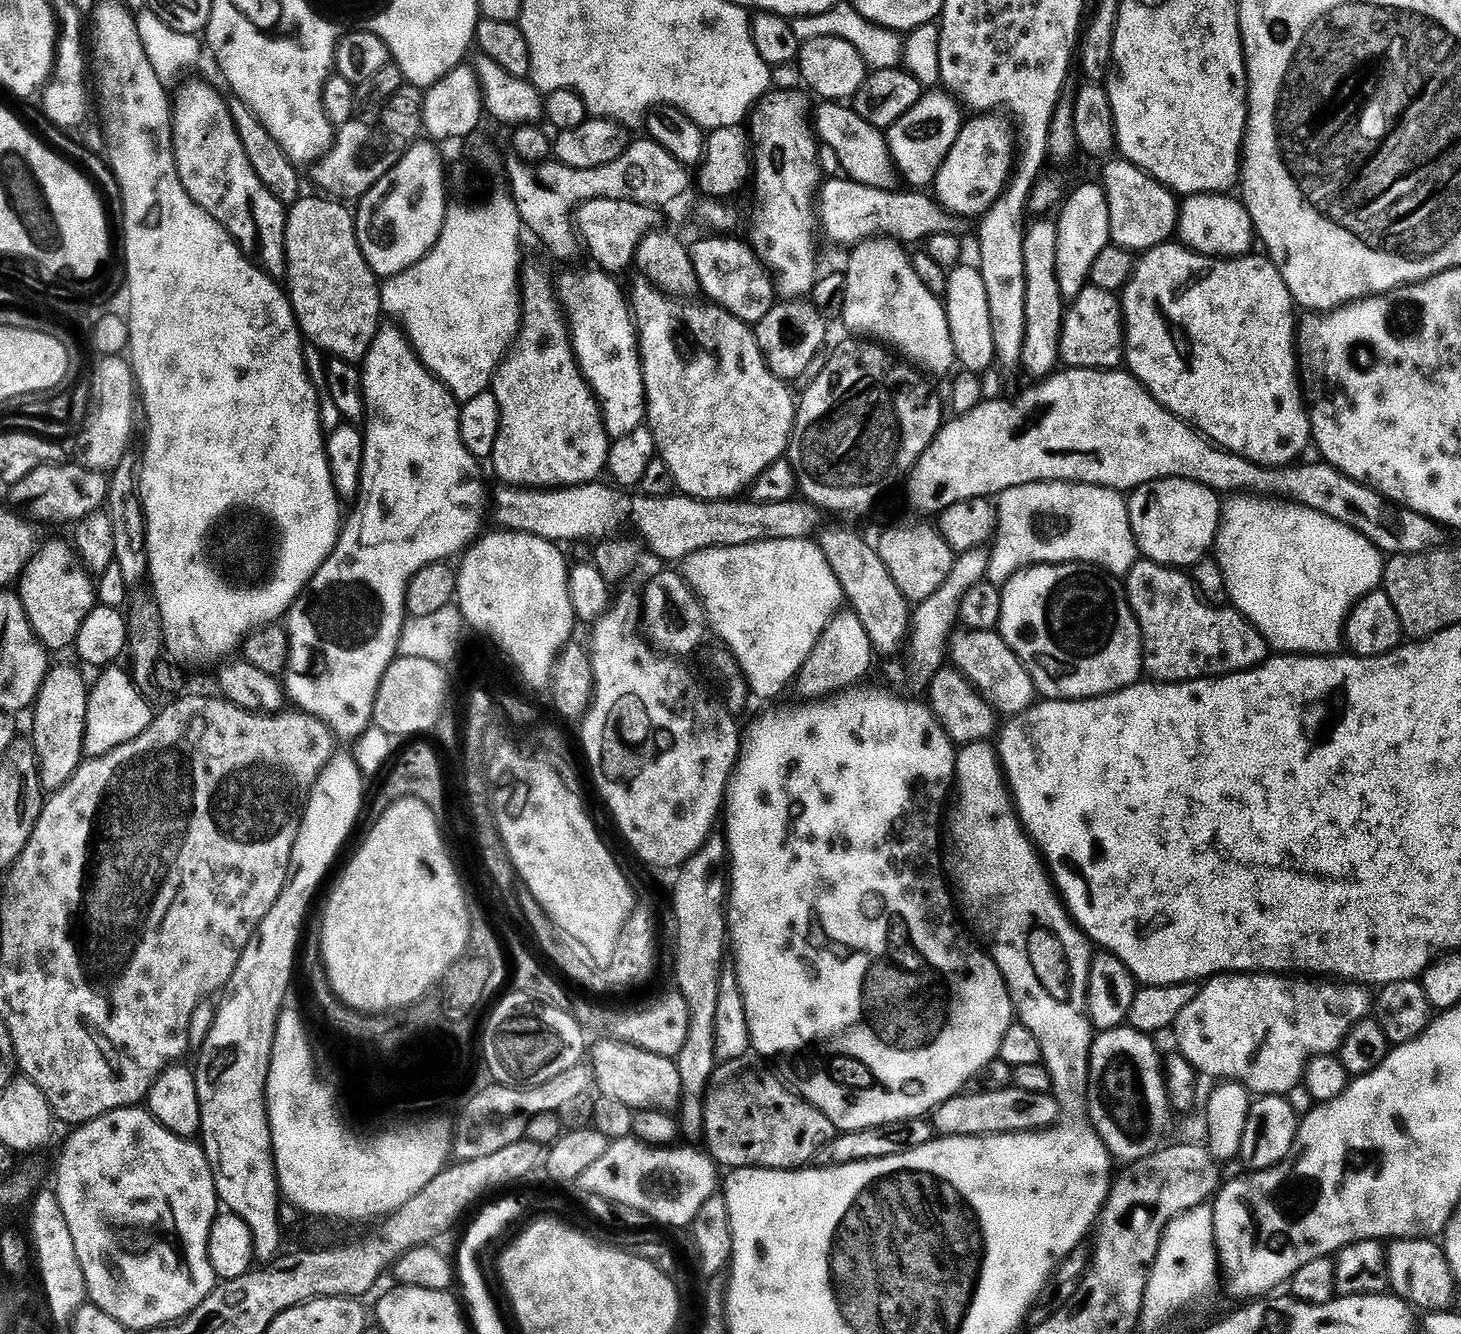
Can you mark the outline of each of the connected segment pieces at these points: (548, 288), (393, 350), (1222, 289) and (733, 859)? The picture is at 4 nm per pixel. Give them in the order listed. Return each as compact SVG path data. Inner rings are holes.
M525 267L522 272L522 315L520 318L520 332L516 335L516 343L512 345L507 356L500 363L500 369L490 382L490 391L498 398L498 406L502 414L502 422L498 430L498 442L494 444L494 454L490 467L496 471L499 483L513 488L575 488L578 484L591 484L601 479L602 473L608 466L608 450L610 437L604 425L604 415L600 413L600 404L592 392L592 387L580 373L580 364L576 361L576 352L572 348L572 338L568 330L568 321L564 309L560 307L560 297L551 280L540 268Z
M392 322L385 323L380 327L374 342L370 342L370 350L364 355L362 375L364 377L364 414L366 423L362 428L364 433L364 461L362 462L360 494L354 501L356 509L353 510L352 517L349 520L347 517L343 521L340 530L340 540L336 543L336 549L328 556L327 562L316 571L312 581L304 587L304 593L292 604L292 609L289 610L286 617L288 647L292 650L300 648L300 664L296 661L296 658L289 659L287 669L282 676L282 683L287 699L291 703L293 700L296 703L293 705L301 712L305 712L308 709L308 704L316 704L316 700L328 700L328 704L332 704L332 700L336 700L336 704L368 704L368 708L374 710L376 697L372 692L378 694L380 689L378 677L386 674L386 670L392 665L392 661L397 659L400 650L400 635L403 634L405 621L403 619L392 621L392 619L395 618L396 612L403 613L406 609L406 590L410 586L414 574L418 574L418 570L422 570L427 564L451 561L453 559L451 556L457 555L456 557L459 557L461 553L471 548L485 531L484 511L487 508L489 511L490 508L490 488L488 492L487 486L484 485L484 476L480 473L480 468L482 468L481 461L475 460L470 454L470 450L466 450L466 446L462 442L462 434L460 433L461 405L458 400L456 404L451 390L444 385L447 383L441 377L433 374L421 362L420 355L413 350L412 343L408 341L408 335L406 335L403 328ZM367 656L376 656L376 661L366 661L364 668L368 673L364 673L360 660L366 659Z
M1167 242L1143 253L1135 261L1132 277L1124 285L1122 307L1124 309L1124 359L1127 371L1160 403L1179 420L1186 420L1199 430L1213 445L1225 448L1239 456L1245 456L1256 464L1265 466L1288 466L1299 461L1314 436L1309 409L1302 395L1302 381L1298 375L1298 353L1296 351L1297 309L1282 274L1267 255L1249 254L1235 258L1202 256L1199 252L1185 248L1179 242Z
M853 686L844 689L843 692L835 693L827 698L800 702L797 708L776 708L773 712L764 712L749 728L745 727L740 742L740 757L736 759L736 769L732 772L732 778L728 781L726 793L726 816L728 812L728 832L726 831L726 843L728 845L727 863L730 871L726 876L728 886L728 899L726 901L726 915L728 918L728 941L730 952L736 955L734 967L738 986L742 990L742 998L746 1006L746 1022L751 1047L760 1056L773 1060L777 1064L779 1075L800 1095L808 1100L835 1126L837 1133L849 1132L850 1130L866 1130L870 1126L882 1126L886 1122L902 1122L902 1118L927 1117L935 1112L942 1102L946 1102L952 1096L965 1091L966 1086L976 1075L987 1069L991 1060L997 1059L1002 1046L1002 1038L1006 1038L1006 1030L1014 1023L1014 1009L1012 999L1008 993L1008 987L1004 976L993 962L991 955L983 947L979 948L970 937L964 933L960 925L961 917L958 915L954 896L948 893L949 881L946 879L946 868L940 865L942 853L936 849L936 816L940 813L940 800L944 800L944 788L948 788L948 776L956 776L956 753L957 745L952 743L946 730L940 725L931 708L927 703L916 701L916 698L905 698L895 691L883 692L880 688L862 688Z

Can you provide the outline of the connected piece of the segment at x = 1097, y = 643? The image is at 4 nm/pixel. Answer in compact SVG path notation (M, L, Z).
M1038 564L1034 568L1023 568L1022 571L1015 572L1002 588L1002 618L998 631L1010 650L1014 650L1014 654L1026 666L1037 693L1049 700L1092 700L1095 696L1108 696L1137 683L1144 672L1144 643L1136 616L1128 604L1125 585L1109 572L1094 568L1091 564Z

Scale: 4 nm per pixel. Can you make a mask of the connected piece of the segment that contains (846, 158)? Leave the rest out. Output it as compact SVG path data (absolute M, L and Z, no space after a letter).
M824 102L814 112L814 131L823 147L834 150L838 154L838 162L843 175L855 183L866 186L895 189L898 184L896 164L888 149L887 135L881 129L870 126L866 118L856 113L855 107L844 102Z

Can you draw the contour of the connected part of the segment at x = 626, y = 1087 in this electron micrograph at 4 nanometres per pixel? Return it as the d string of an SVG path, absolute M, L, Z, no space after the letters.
M605 1038L593 1048L591 1045L590 1067L595 1087L601 1088L599 1091L603 1095L626 1102L626 1106L630 1106L635 1113L646 1110L675 1113L684 1097L682 1078L678 1075L678 1066L673 1057L654 1054L626 1040Z

